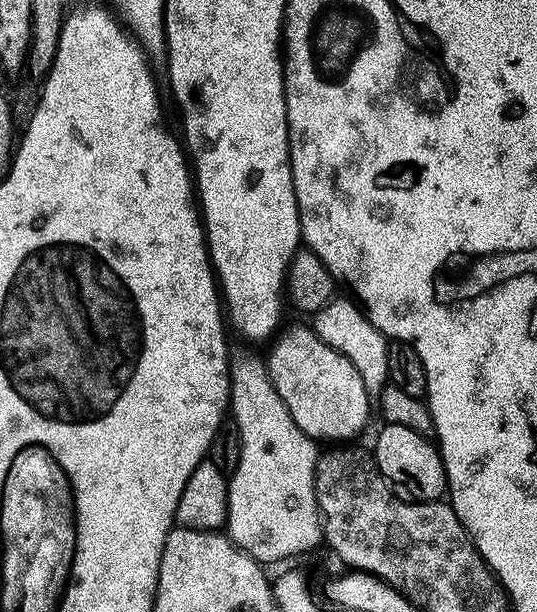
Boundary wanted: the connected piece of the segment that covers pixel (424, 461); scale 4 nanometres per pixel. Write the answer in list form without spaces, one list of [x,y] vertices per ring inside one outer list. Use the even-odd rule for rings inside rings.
[[[384,423],[381,428],[376,435],[374,458],[389,484],[395,485],[405,496],[416,501],[439,500],[448,490],[448,478],[437,444],[427,435],[419,435],[414,433],[414,429],[406,429],[406,425]]]

